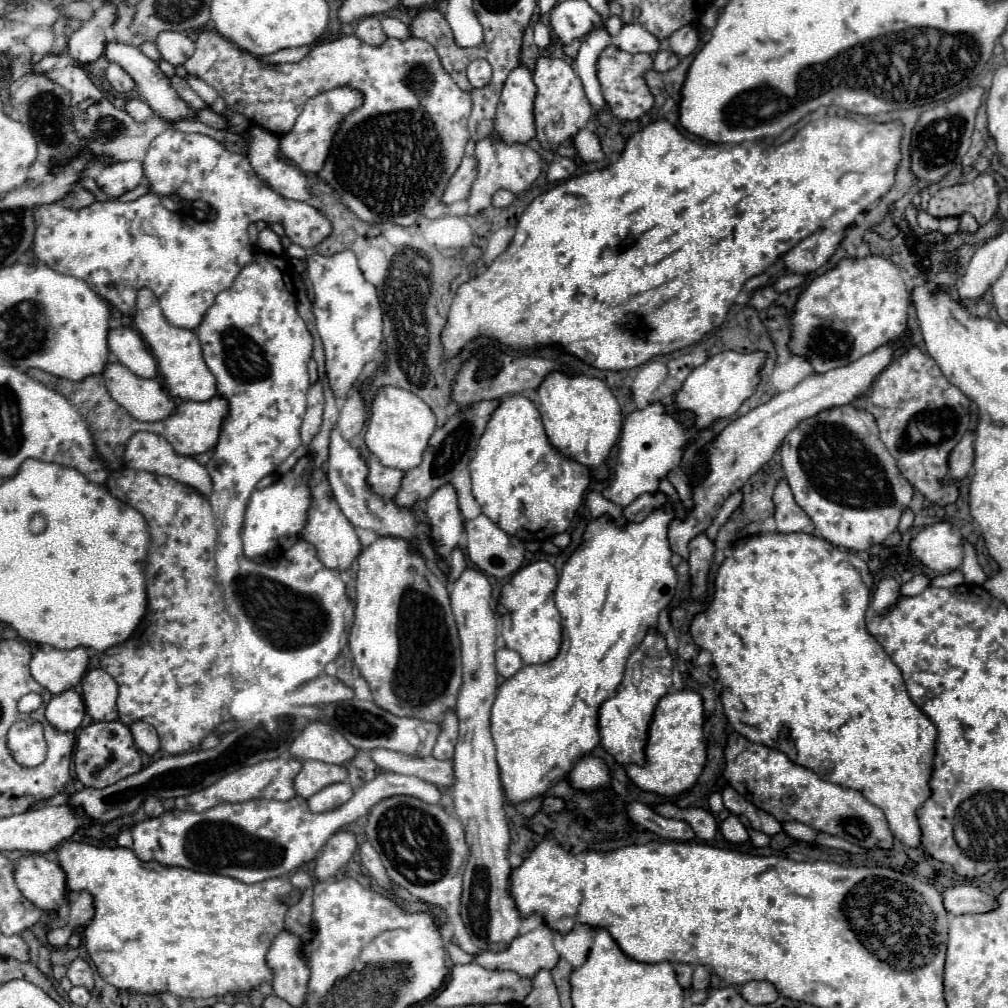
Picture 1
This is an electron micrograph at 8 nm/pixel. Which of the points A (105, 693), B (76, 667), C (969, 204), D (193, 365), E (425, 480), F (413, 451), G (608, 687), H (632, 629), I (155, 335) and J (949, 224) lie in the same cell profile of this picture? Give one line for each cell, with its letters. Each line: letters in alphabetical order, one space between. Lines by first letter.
A
B
C
D I
E
F
G H
J

